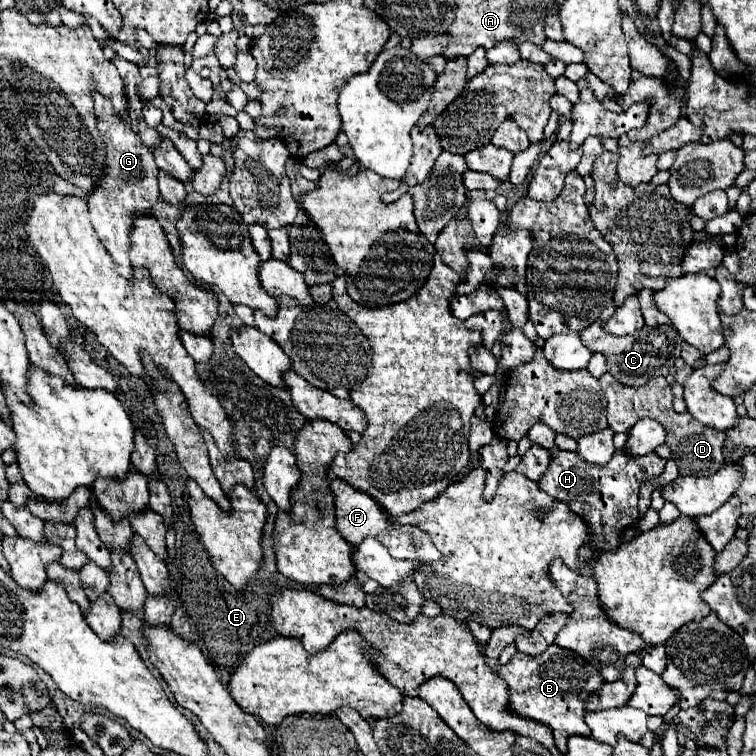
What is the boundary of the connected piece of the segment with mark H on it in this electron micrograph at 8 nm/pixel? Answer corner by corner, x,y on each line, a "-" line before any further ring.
617,450
611,462
603,466
591,466
589,462
583,462
583,458
579,458
579,454
575,452
553,452
551,466
539,480
539,488
555,500
569,504
569,508
583,520
587,520
587,524
593,528
593,542
579,554
581,566
585,566
585,562
599,550
615,550
615,546
619,546
619,534
627,528
627,524
633,524
631,520
639,514
637,502
641,482
661,476
665,462
667,460
657,456
655,452
643,458
631,458
625,450

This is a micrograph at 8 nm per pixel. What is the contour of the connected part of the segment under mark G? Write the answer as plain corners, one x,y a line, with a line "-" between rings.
95,94
95,116
97,116
97,128
107,146
107,160
105,160
105,176
103,176
101,184
95,188
93,194
89,194
91,222
93,222
93,228
99,236
99,240
111,254
113,262
121,266
123,276
133,278
133,266
129,262
131,226
133,226
135,216
139,216
143,212
151,212
151,206
157,204
159,168
157,168
155,158
149,152
149,148
139,140
139,136
131,130
131,126
125,122
125,118
121,118
113,112
111,102
101,94

